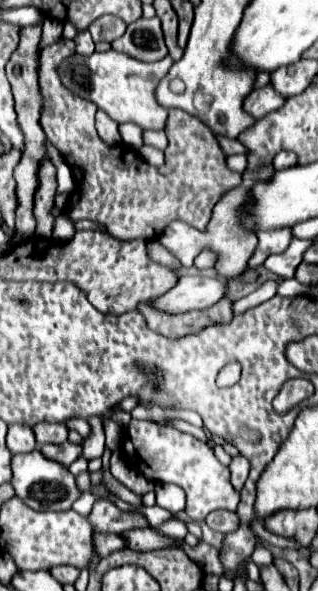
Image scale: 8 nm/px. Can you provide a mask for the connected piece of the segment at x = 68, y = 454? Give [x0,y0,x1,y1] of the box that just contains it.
[39,442,81,466]

